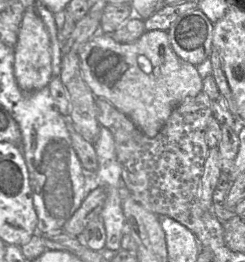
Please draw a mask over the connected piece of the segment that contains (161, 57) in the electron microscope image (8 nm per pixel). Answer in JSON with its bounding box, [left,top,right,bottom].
[78,31,203,137]

